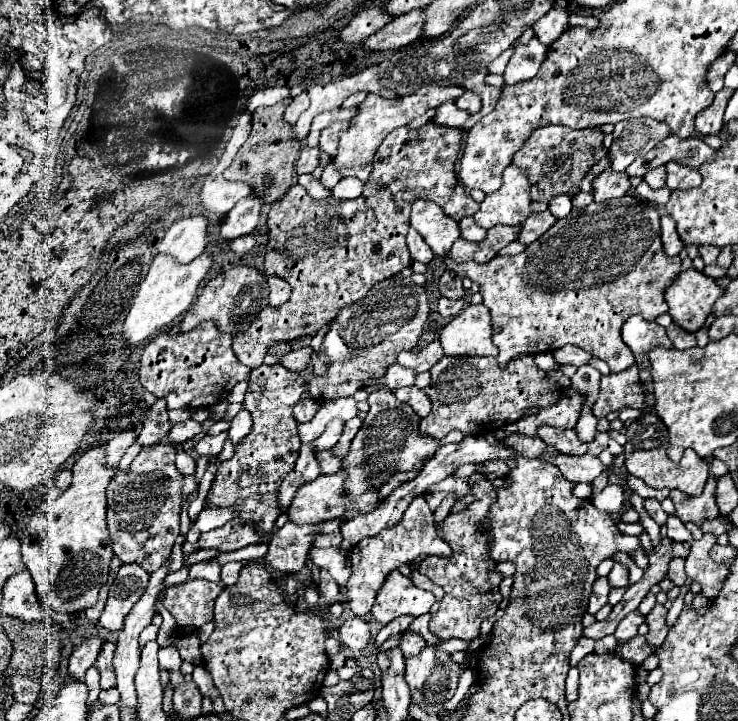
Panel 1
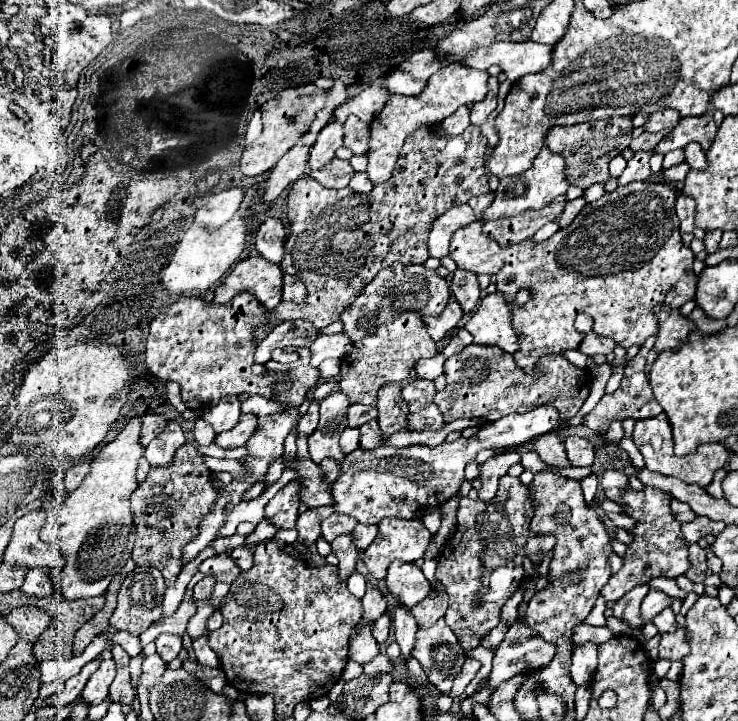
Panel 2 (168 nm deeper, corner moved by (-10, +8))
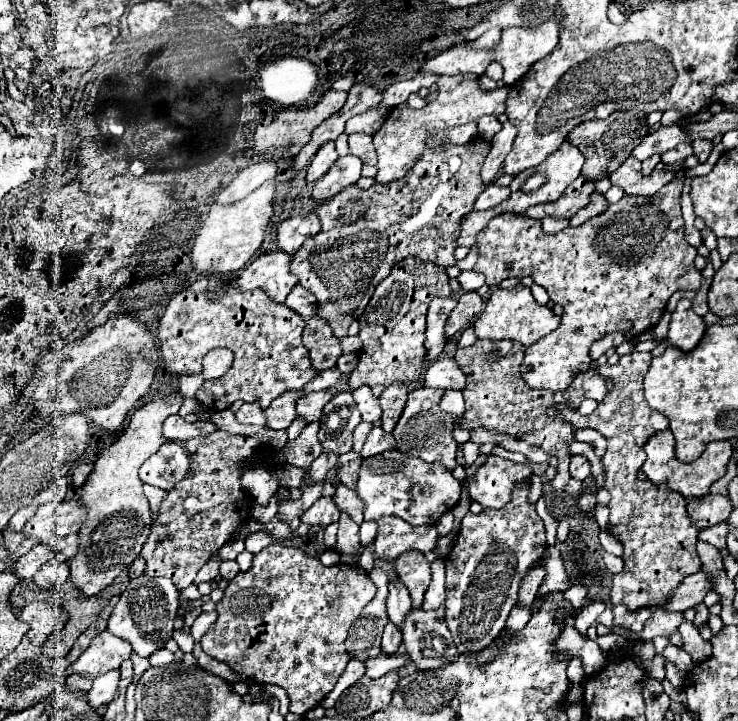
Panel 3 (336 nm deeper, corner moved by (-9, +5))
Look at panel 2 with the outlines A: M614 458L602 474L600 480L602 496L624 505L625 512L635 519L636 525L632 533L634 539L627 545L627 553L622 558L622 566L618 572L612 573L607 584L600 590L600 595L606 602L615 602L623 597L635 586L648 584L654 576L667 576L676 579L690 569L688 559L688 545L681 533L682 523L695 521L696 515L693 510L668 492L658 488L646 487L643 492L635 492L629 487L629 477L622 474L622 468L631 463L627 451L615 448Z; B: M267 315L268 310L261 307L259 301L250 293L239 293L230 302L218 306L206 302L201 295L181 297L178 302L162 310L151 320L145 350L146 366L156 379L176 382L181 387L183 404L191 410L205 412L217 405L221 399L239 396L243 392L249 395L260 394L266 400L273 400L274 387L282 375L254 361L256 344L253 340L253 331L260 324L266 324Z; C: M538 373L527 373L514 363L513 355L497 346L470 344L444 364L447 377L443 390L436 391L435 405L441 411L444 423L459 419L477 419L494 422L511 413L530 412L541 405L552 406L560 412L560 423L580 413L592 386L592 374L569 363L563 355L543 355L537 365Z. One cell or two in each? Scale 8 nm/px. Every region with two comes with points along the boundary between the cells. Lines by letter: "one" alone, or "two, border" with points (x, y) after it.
A: two, border (672, 497), (669, 500), (670, 512), (681, 523)
B: one
C: one

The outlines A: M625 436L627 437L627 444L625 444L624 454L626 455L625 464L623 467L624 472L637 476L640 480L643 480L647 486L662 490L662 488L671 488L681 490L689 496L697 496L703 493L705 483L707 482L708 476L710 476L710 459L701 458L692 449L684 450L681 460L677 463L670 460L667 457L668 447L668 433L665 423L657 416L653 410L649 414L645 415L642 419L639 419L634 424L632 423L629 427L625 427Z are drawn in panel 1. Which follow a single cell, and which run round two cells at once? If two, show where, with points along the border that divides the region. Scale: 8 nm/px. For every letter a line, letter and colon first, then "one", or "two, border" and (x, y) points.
A: one

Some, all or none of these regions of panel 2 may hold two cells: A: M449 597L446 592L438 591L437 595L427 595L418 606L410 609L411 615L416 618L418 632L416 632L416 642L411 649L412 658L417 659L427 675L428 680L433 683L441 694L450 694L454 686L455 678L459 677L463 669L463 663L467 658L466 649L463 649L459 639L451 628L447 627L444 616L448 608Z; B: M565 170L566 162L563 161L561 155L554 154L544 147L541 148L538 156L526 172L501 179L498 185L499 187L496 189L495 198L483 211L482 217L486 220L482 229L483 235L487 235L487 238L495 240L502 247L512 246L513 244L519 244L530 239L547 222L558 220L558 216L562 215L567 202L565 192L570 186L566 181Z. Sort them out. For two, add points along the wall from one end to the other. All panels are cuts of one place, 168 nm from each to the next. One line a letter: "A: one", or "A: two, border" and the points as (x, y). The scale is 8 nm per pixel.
A: two, border (443, 618), (439, 618), (427, 628), (418, 629)
B: two, border (564, 194), (557, 195), (539, 209), (486, 221)

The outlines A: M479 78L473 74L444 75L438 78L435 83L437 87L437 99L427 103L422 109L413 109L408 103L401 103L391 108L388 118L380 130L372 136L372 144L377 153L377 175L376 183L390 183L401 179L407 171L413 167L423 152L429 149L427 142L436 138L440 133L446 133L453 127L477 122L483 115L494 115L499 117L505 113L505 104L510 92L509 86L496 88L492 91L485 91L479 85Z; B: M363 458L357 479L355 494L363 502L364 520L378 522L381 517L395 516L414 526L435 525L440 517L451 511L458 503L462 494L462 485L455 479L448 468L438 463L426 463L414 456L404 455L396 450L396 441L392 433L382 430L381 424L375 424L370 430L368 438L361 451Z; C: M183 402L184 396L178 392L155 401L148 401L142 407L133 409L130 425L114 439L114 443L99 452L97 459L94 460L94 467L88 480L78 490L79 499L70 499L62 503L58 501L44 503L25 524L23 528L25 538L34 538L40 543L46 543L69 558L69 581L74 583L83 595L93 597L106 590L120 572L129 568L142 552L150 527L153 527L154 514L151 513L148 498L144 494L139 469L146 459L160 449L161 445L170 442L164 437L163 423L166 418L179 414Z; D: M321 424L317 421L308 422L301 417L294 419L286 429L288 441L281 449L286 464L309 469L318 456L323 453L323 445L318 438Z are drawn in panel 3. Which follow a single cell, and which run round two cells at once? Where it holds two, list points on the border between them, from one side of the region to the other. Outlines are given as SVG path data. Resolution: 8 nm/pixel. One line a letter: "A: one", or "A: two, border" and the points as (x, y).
A: one
B: two, border (395, 449), (388, 449), (363, 459)
C: two, border (80, 498), (86, 508), (86, 518), (79, 531), (78, 549), (70, 558)
D: two, border (309, 423), (298, 434), (287, 444)

